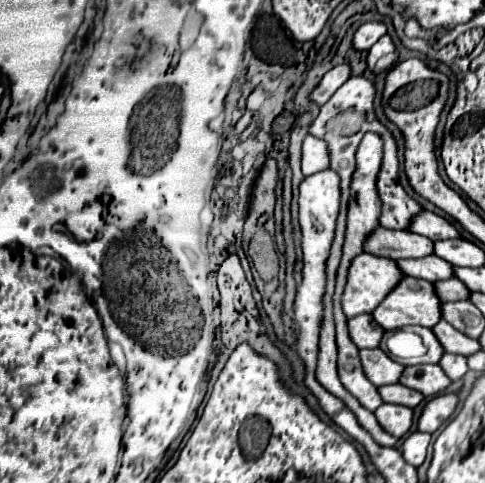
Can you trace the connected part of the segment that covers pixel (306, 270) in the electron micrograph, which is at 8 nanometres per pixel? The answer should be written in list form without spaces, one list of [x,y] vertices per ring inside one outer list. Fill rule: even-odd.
[[[316,172],[312,176],[306,176],[300,182],[300,194],[298,194],[298,222],[302,230],[302,284],[296,288],[294,298],[294,322],[298,326],[296,336],[296,354],[304,362],[306,376],[304,386],[310,388],[310,392],[322,392],[324,388],[314,380],[314,360],[318,356],[318,324],[322,320],[322,288],[326,284],[326,256],[330,254],[330,244],[334,240],[334,228],[336,228],[336,216],[338,216],[338,202],[340,202],[340,184],[338,176],[334,172]]]

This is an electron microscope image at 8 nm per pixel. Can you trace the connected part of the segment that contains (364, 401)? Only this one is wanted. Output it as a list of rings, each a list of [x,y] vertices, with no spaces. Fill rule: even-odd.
[[[340,306],[334,308],[334,324],[338,346],[338,378],[366,410],[376,410],[382,404],[382,398],[378,396],[376,386],[366,380],[362,366],[358,364],[358,348],[354,348],[354,344],[350,344],[350,336],[346,336],[346,316],[342,314]]]

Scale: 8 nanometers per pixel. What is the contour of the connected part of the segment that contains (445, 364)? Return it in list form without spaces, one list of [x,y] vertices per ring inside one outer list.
[[[444,354],[438,362],[438,366],[444,370],[446,376],[450,376],[450,380],[460,380],[468,368],[466,368],[466,358],[458,356],[458,354]]]

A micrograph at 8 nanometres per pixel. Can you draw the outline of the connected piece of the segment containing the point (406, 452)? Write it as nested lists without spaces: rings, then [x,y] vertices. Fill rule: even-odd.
[[[416,430],[414,434],[410,434],[402,444],[400,444],[400,452],[402,452],[402,458],[412,464],[412,466],[420,466],[426,458],[426,450],[428,450],[428,444],[430,444],[430,434],[426,432],[420,432]]]

